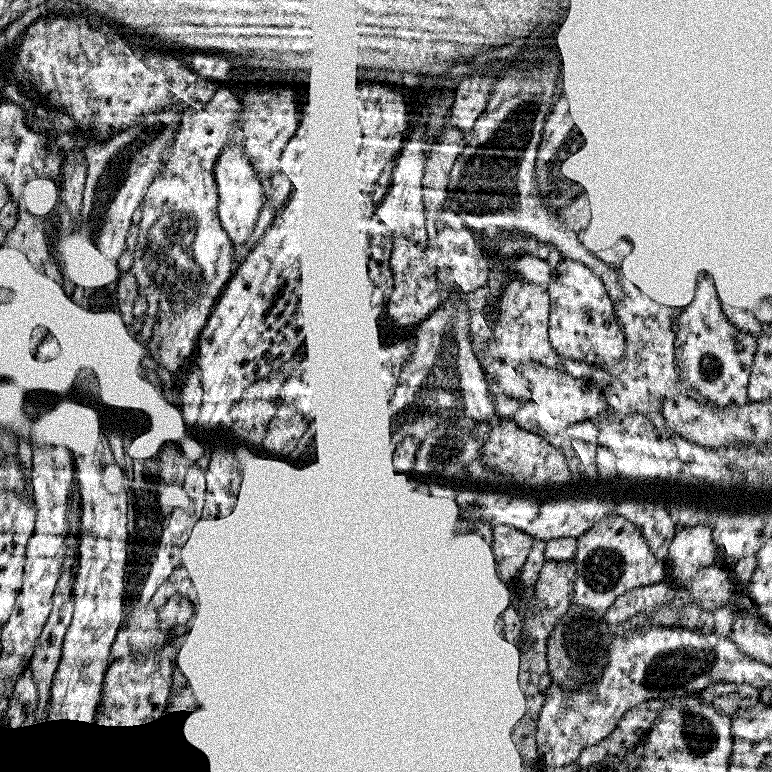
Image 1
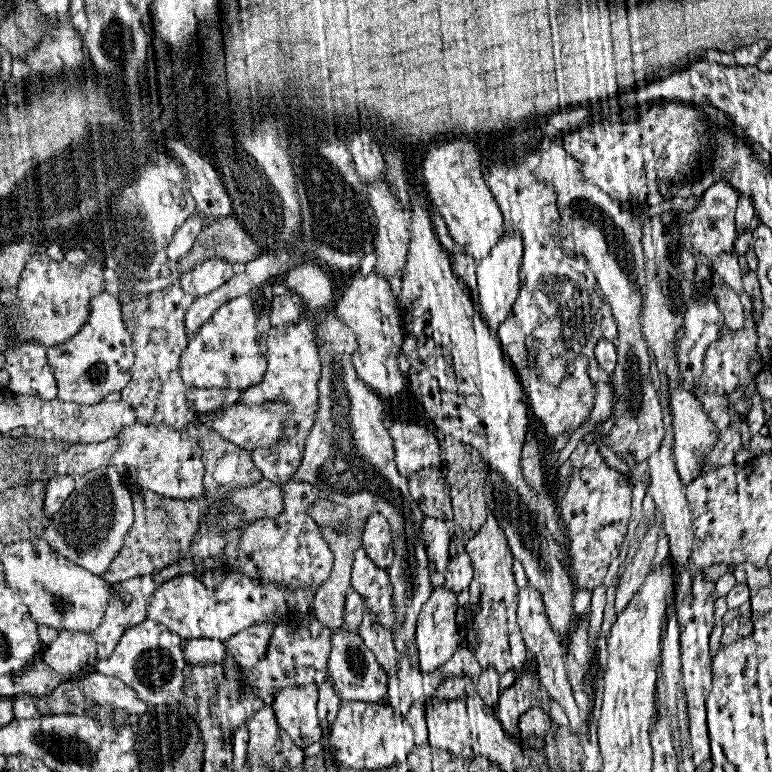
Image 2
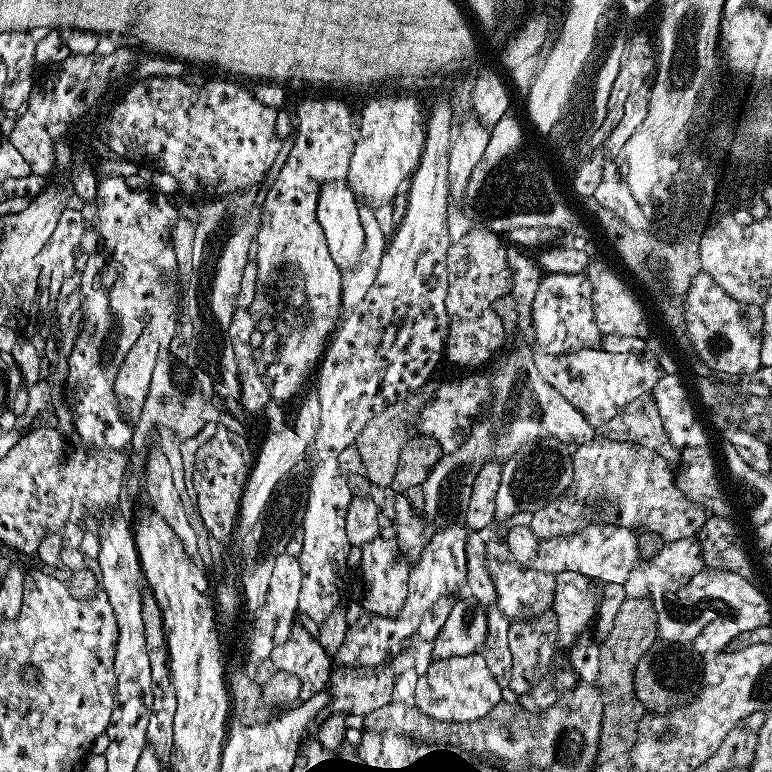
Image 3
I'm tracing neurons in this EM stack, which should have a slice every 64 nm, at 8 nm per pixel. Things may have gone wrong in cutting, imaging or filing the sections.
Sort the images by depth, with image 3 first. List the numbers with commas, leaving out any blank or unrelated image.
3, 1, 2

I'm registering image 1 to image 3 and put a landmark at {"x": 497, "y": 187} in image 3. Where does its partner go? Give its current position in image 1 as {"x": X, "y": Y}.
{"x": 469, "y": 184}

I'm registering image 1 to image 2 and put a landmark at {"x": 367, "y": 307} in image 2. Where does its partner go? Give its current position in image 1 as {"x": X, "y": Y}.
{"x": 461, "y": 264}

